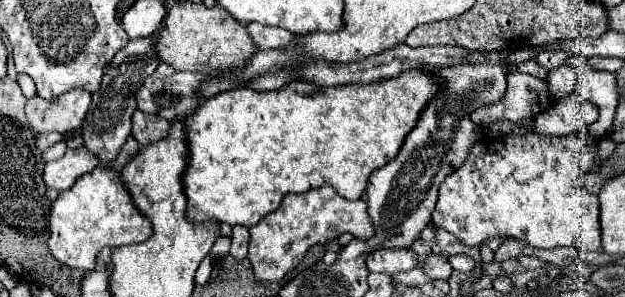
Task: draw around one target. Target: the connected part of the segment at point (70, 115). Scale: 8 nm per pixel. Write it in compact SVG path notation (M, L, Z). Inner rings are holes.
M73 89L51 101L41 99L39 95L27 99L25 115L35 135L51 131L69 133L81 127L89 105L91 105L91 95L83 89Z

